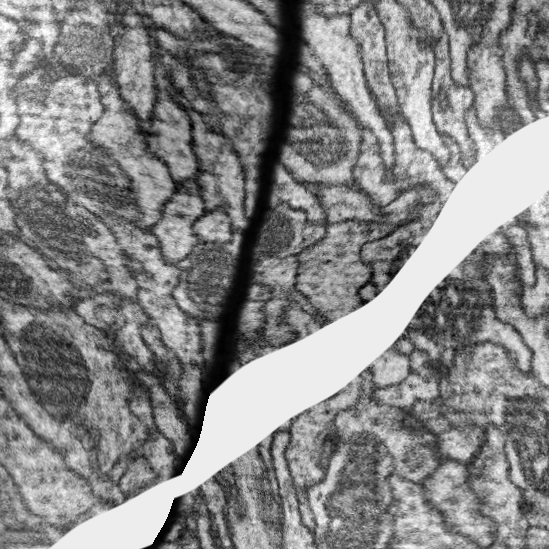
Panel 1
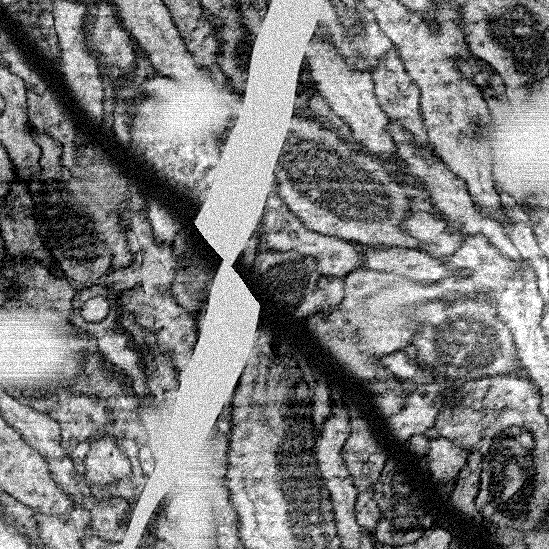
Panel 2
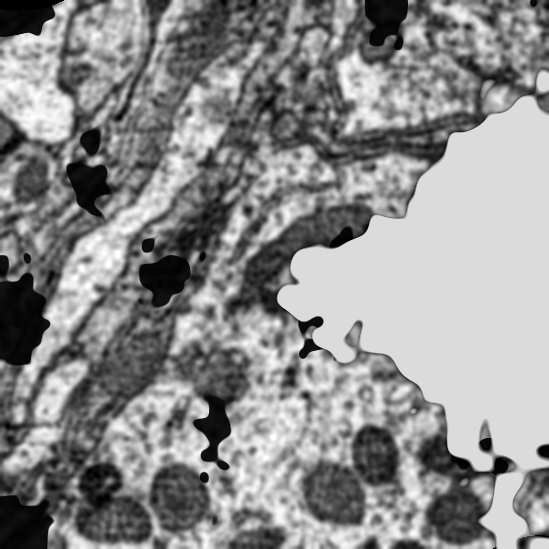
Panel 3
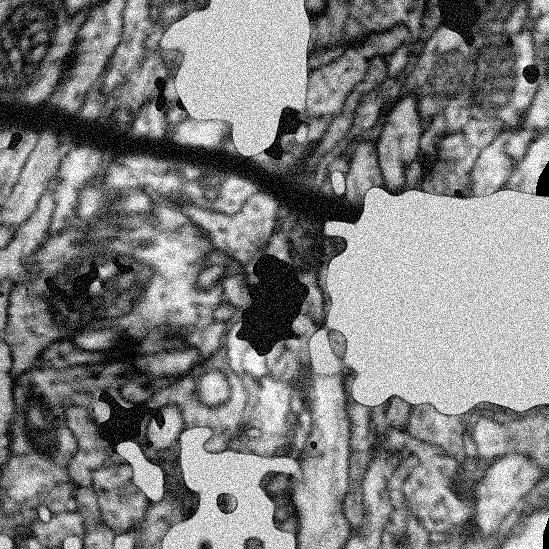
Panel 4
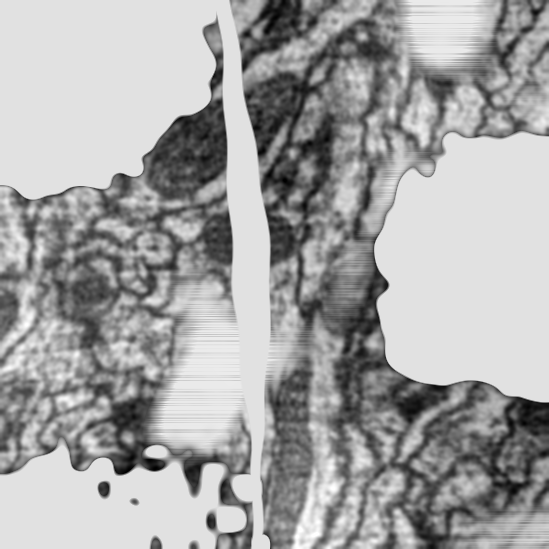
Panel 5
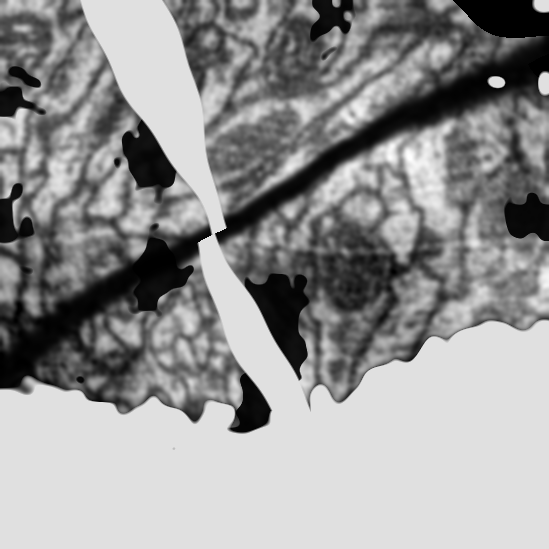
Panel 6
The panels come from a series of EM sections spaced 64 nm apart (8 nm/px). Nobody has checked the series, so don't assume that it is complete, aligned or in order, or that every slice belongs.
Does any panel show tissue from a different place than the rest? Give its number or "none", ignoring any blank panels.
3

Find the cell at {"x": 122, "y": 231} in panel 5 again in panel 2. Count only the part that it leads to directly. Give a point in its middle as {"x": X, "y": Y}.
{"x": 414, "y": 265}

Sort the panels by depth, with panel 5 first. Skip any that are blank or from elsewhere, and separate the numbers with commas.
5, 2, 1, 6, 4

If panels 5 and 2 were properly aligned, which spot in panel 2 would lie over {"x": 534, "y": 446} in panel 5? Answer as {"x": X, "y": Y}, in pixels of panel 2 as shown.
{"x": 46, "y": 409}

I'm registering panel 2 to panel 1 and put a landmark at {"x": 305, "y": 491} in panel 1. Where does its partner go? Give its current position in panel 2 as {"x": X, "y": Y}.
{"x": 363, "y": 484}

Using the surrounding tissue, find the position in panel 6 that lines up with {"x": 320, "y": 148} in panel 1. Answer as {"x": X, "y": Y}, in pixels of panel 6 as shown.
{"x": 222, "y": 163}

